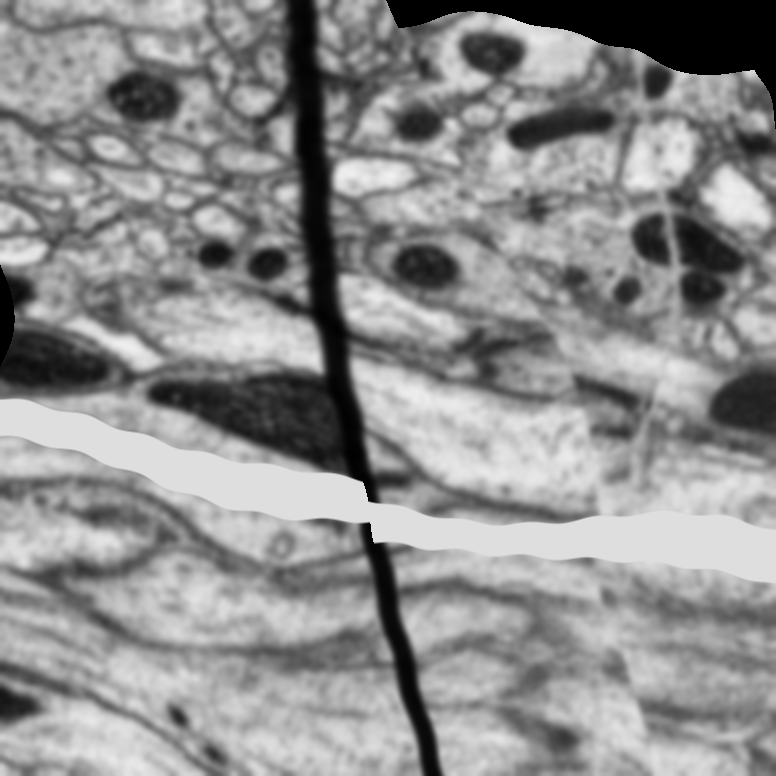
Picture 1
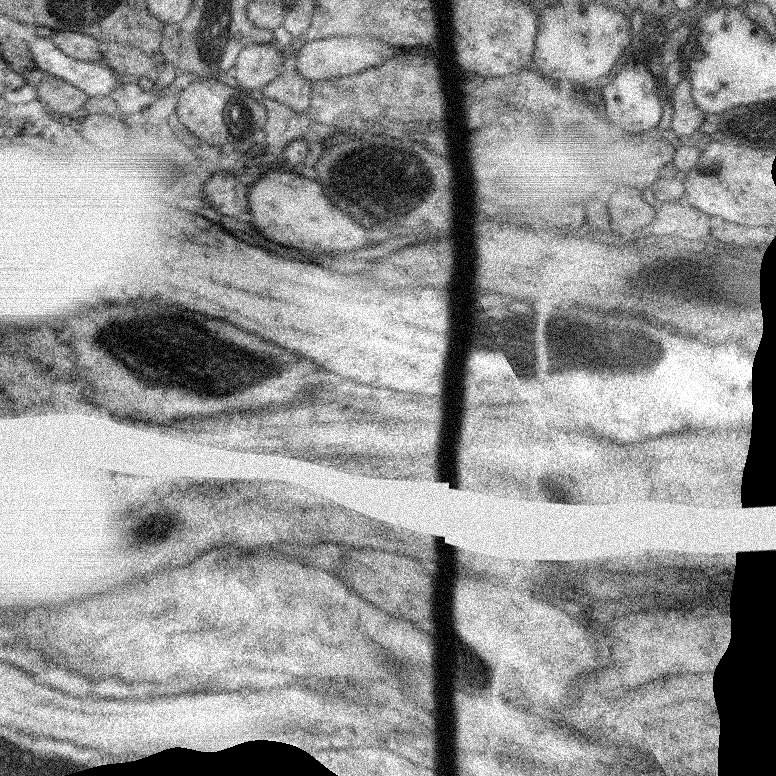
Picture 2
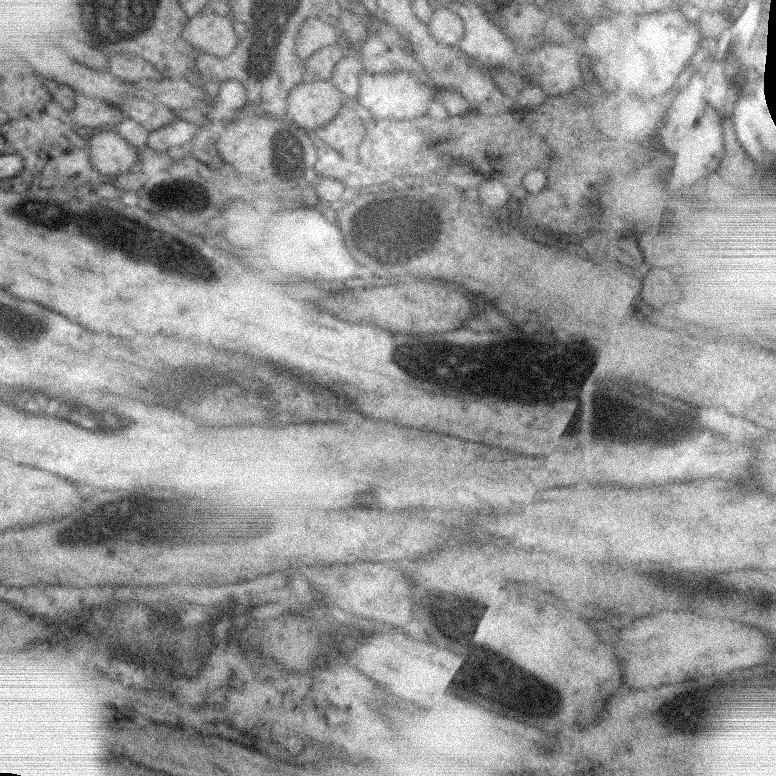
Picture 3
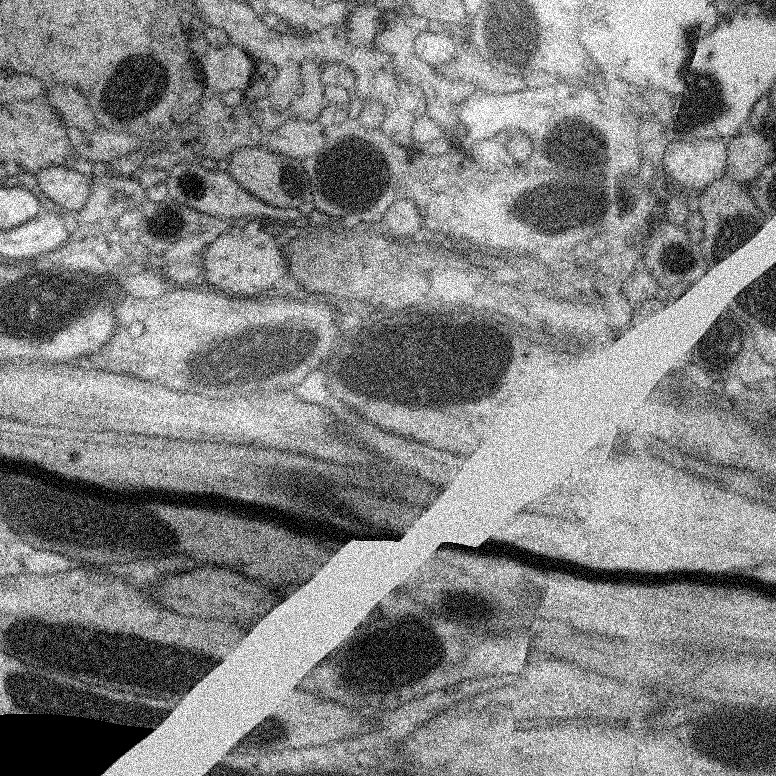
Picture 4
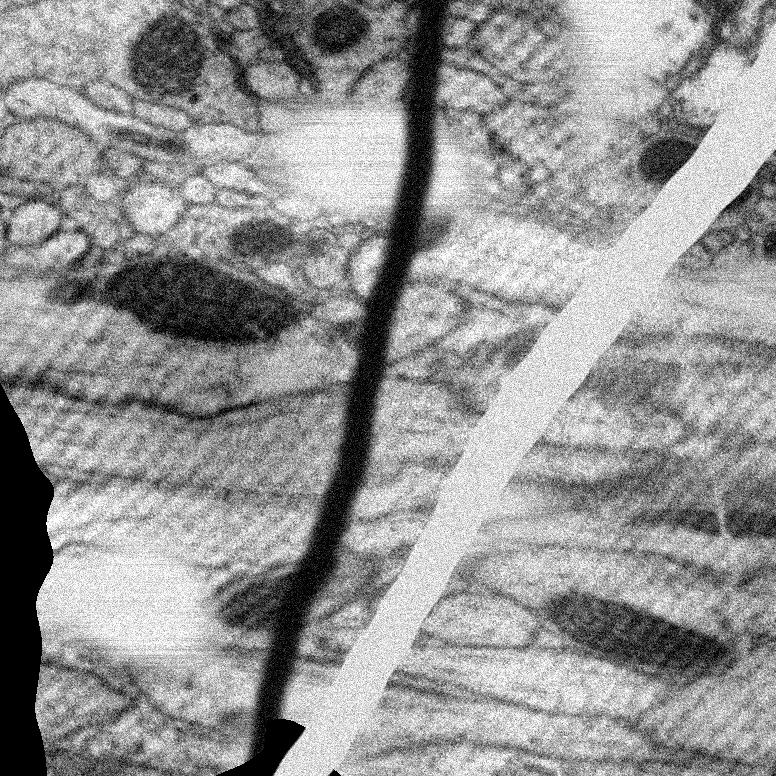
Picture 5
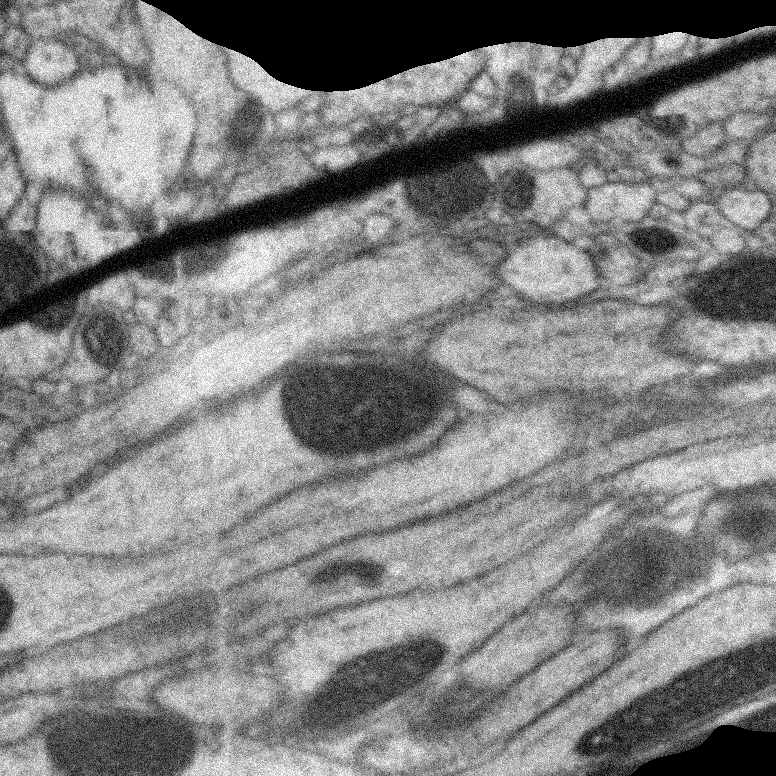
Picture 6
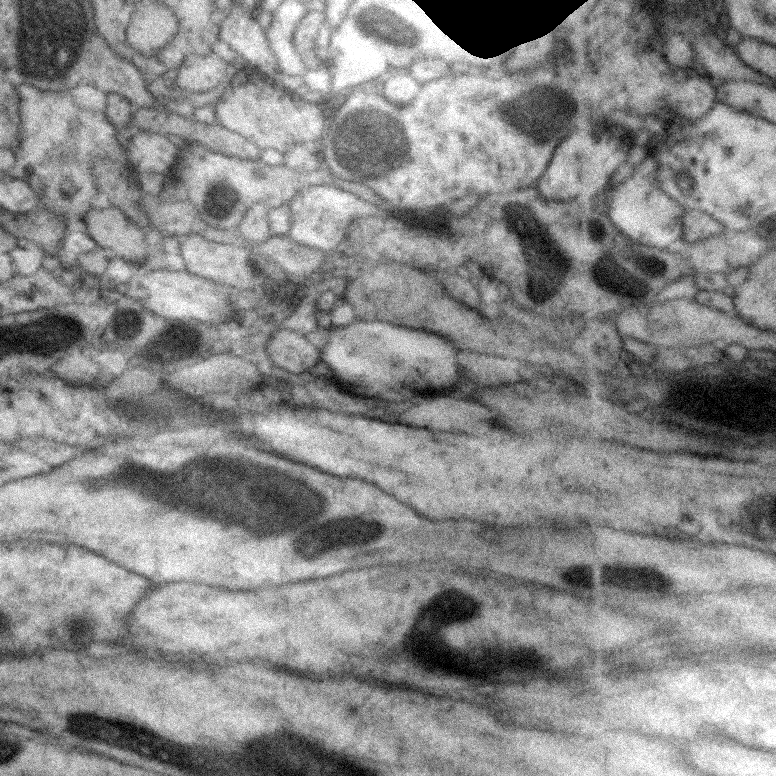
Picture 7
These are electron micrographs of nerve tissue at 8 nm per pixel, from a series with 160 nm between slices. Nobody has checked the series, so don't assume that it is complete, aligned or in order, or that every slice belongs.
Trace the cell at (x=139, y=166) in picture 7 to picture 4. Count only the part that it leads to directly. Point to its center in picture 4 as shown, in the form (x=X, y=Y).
(x=227, y=69)

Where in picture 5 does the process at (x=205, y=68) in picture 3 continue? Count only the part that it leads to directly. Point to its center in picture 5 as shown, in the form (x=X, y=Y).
(x=337, y=36)

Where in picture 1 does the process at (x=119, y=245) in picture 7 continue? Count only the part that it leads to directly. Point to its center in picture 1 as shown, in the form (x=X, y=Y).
(x=170, y=156)

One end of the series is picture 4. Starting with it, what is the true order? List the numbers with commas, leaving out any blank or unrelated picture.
4, 6, 5, 3, 2, 1, 7

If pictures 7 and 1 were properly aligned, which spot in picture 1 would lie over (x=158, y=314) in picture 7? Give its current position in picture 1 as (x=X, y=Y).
(x=241, y=244)

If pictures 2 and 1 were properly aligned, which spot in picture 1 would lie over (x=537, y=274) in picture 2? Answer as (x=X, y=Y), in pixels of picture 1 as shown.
(x=651, y=386)

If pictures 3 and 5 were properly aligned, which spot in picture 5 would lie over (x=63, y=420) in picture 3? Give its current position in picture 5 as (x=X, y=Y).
(x=195, y=509)

